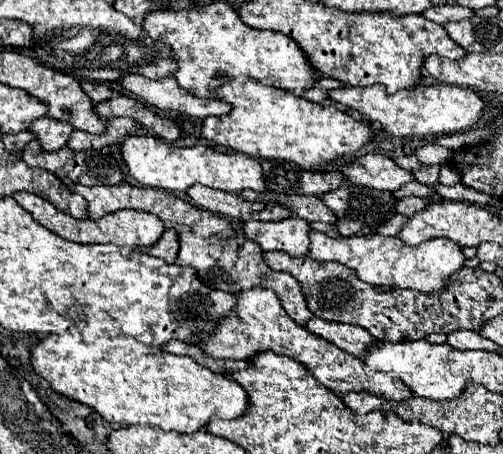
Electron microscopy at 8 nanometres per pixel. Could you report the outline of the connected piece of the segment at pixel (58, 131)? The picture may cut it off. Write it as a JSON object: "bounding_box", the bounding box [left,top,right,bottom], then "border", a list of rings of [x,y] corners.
{"bounding_box":[29,117,73,151],"border":[[[43,117],[43,119],[37,119],[37,123],[33,123],[29,131],[35,133],[43,151],[59,151],[65,145],[65,139],[69,139],[69,135],[73,133],[73,127],[59,123],[55,119]]]}

